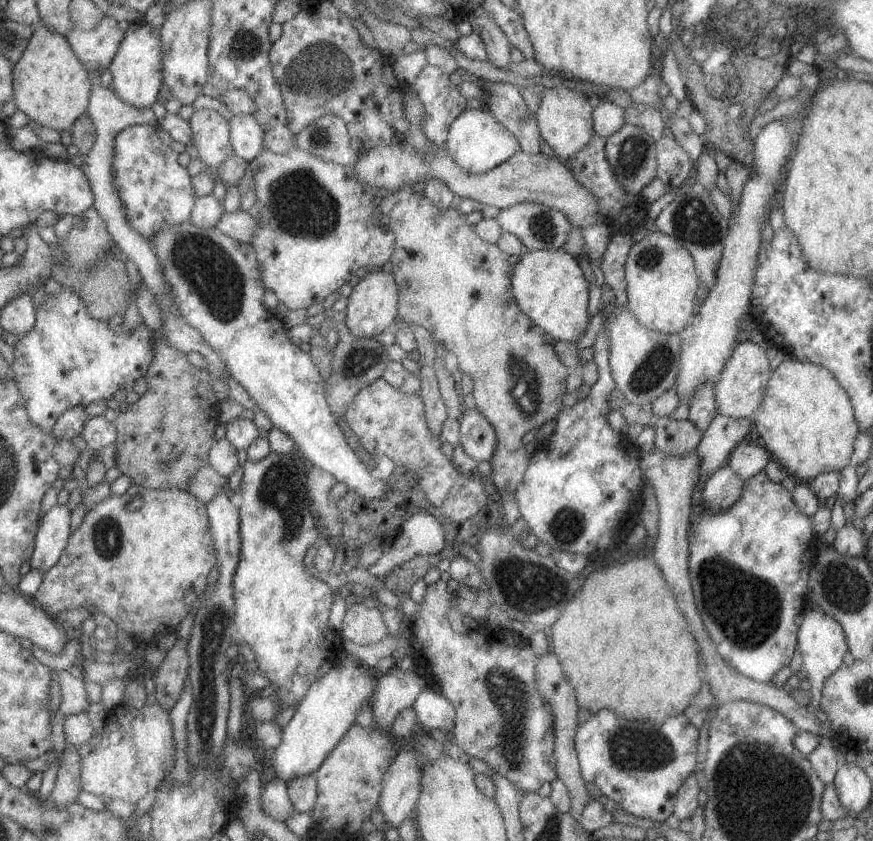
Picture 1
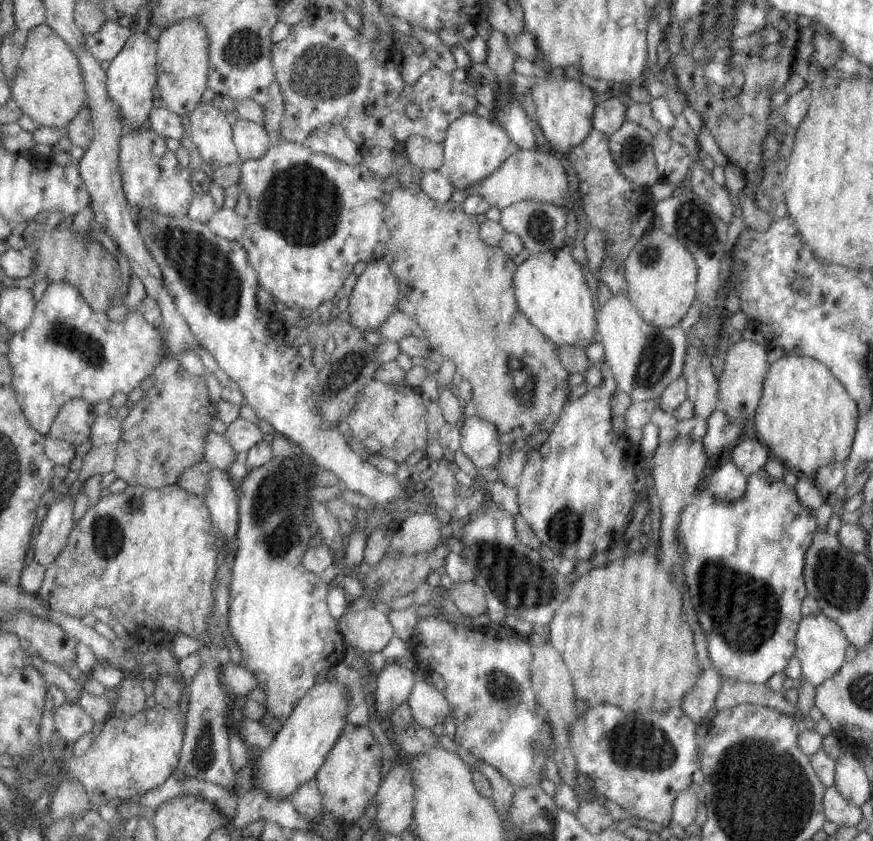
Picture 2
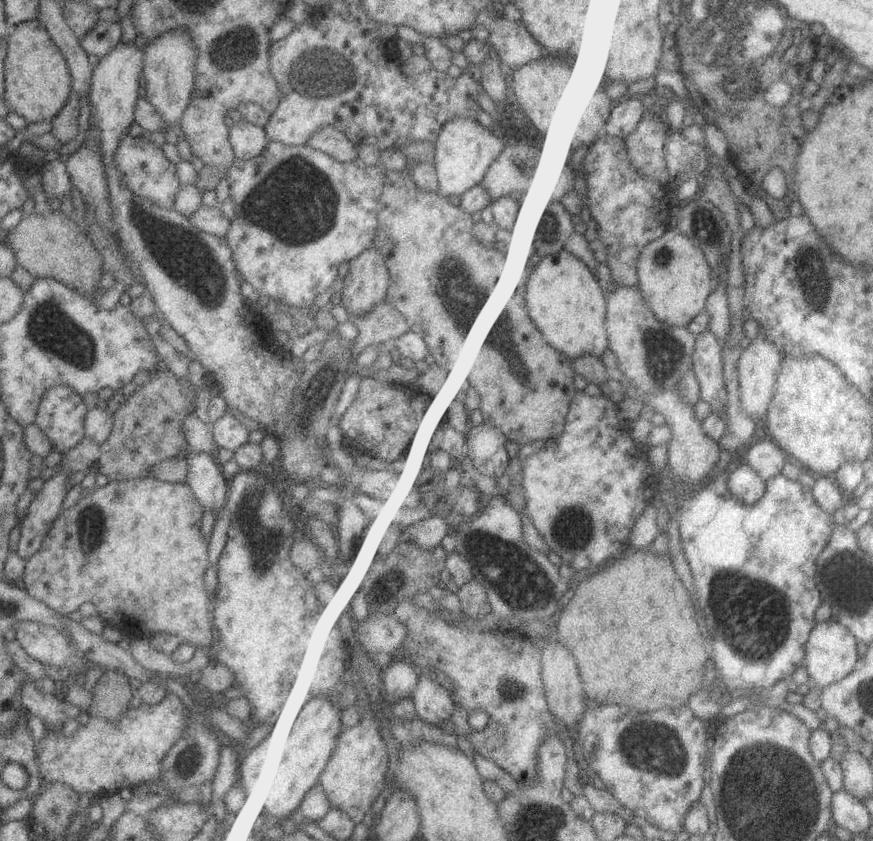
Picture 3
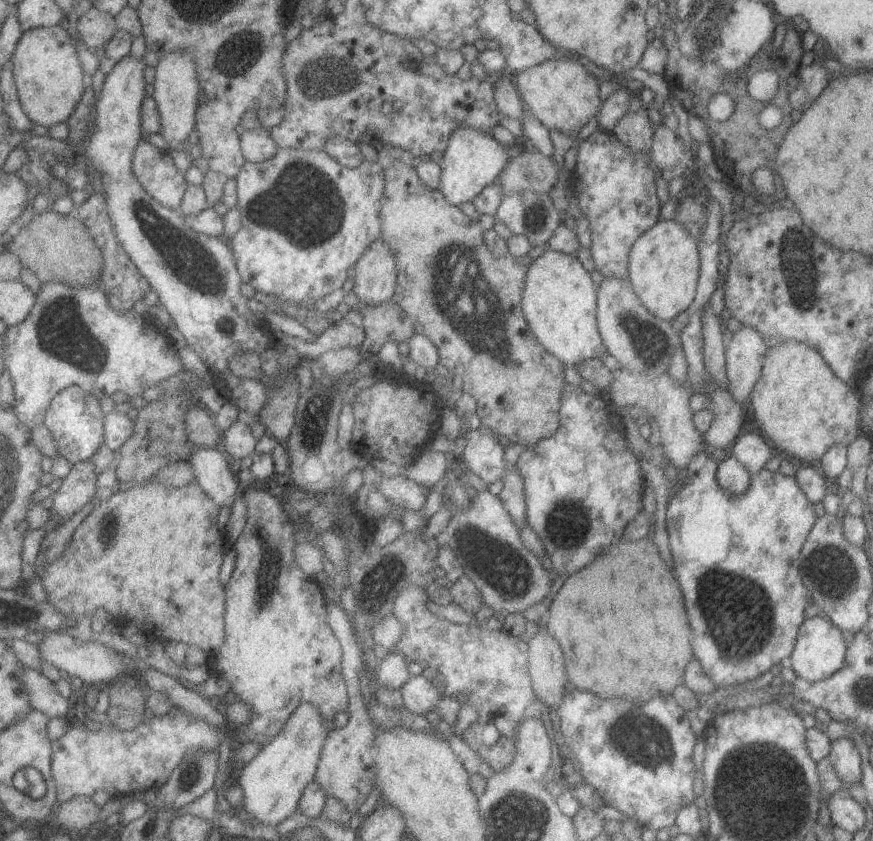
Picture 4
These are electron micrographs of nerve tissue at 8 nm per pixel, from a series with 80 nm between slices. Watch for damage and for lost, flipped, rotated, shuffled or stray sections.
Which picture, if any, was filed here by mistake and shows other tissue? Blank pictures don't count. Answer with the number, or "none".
none

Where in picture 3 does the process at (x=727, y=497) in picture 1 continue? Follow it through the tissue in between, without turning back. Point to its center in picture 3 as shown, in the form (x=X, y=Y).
(x=745, y=485)

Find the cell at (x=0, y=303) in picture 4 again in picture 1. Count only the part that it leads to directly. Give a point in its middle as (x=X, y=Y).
(x=20, y=317)

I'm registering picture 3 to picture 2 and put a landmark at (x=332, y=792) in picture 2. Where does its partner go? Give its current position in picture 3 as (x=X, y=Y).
(x=337, y=794)

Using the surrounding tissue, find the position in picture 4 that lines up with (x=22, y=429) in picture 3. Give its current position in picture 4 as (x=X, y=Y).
(x=37, y=435)

